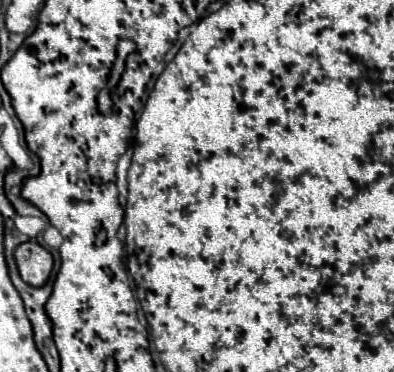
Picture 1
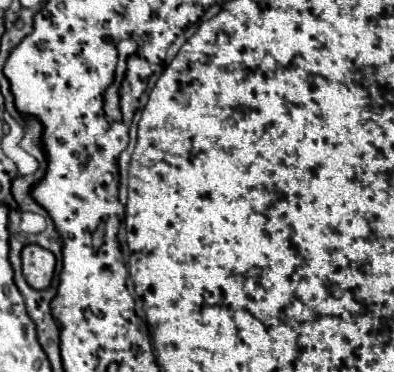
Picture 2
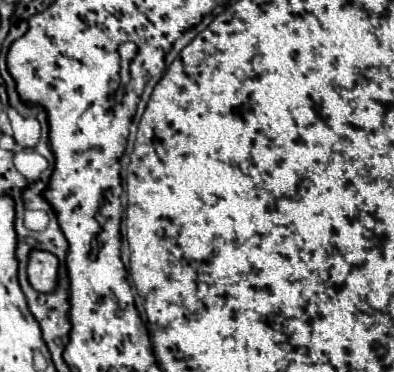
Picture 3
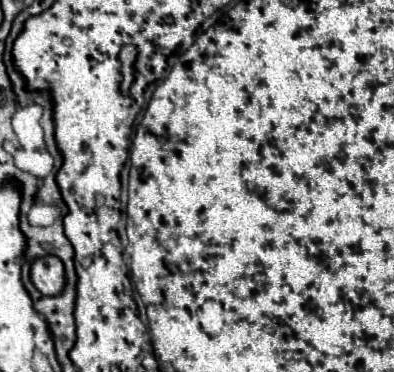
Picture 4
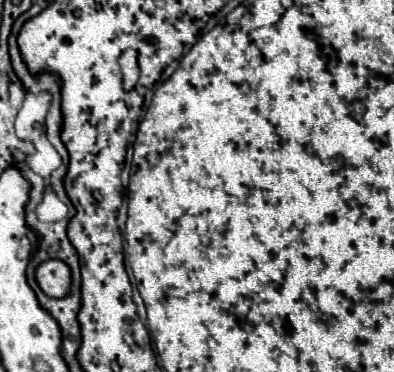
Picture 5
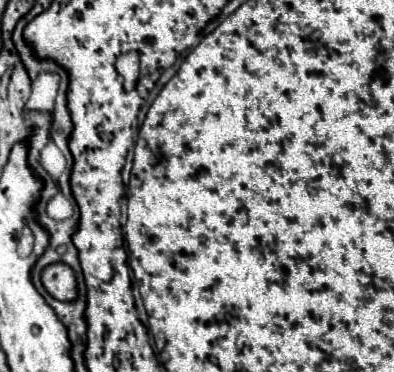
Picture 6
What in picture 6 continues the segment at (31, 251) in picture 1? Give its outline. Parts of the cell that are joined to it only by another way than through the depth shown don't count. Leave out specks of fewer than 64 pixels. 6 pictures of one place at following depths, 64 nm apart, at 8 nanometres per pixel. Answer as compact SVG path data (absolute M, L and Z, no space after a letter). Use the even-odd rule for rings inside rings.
M62 262L58 264L50 264L48 268L44 268L42 272L42 284L44 288L56 298L56 300L64 300L64 302L72 302L76 300L76 276L74 270Z

